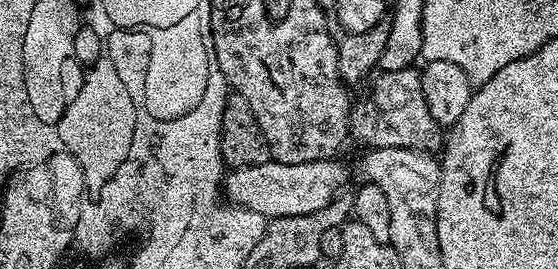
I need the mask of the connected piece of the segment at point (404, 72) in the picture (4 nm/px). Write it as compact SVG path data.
M412 66L399 69L398 72L382 71L372 80L373 92L369 99L361 99L352 104L349 113L349 134L355 140L366 143L366 148L382 147L383 149L415 149L437 153L443 147L443 128L431 117L431 109L427 109L427 101L423 97L421 76Z

